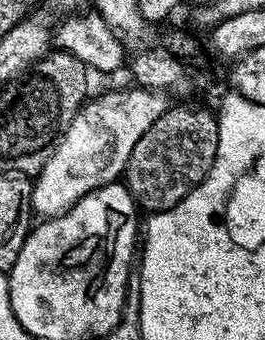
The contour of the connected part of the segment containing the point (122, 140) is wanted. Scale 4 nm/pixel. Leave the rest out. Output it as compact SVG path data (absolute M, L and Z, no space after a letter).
M136 88L115 90L111 94L90 97L77 114L68 119L55 152L43 164L33 182L33 214L42 219L57 218L67 213L83 196L92 190L116 182L124 175L135 144L169 111L171 102L160 90Z

